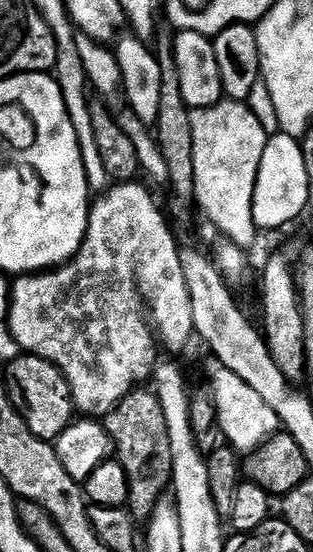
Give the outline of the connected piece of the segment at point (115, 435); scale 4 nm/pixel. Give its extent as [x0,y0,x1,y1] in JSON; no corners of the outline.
[104,386,172,522]

